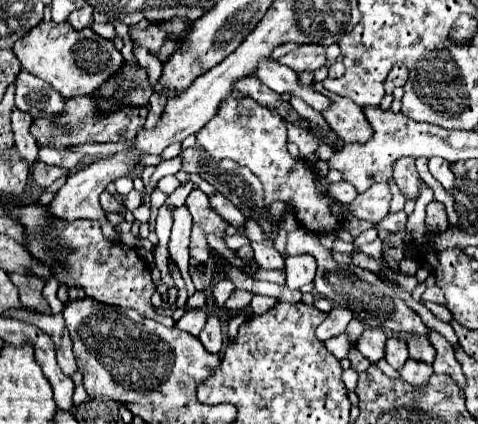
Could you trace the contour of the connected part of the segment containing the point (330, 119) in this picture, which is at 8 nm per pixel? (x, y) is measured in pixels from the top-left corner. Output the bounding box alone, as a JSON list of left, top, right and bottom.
[313,83,371,143]

